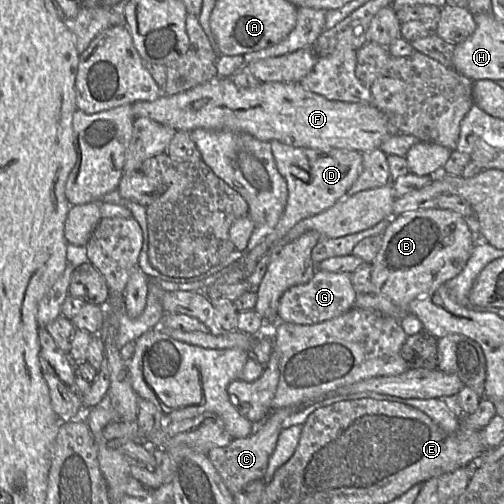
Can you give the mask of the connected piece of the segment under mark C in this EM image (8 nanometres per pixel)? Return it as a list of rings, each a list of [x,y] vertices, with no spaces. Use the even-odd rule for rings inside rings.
[[[282,408],[272,411],[265,425],[255,434],[245,438],[233,438],[229,445],[216,447],[207,452],[206,456],[232,494],[237,493],[246,484],[261,480],[264,477],[269,458],[276,447],[279,434],[283,430],[282,422],[291,409],[294,408]]]

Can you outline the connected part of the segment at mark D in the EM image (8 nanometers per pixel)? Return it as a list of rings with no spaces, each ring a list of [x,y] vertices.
[[[277,140],[269,141],[276,167],[285,179],[288,190],[287,202],[282,216],[275,228],[257,245],[248,252],[244,259],[225,267],[216,283],[225,283],[224,278],[233,268],[244,261],[261,260],[298,222],[319,214],[336,202],[343,199],[350,187],[363,171],[363,153],[355,150],[337,149],[320,150],[311,148],[293,147]]]

